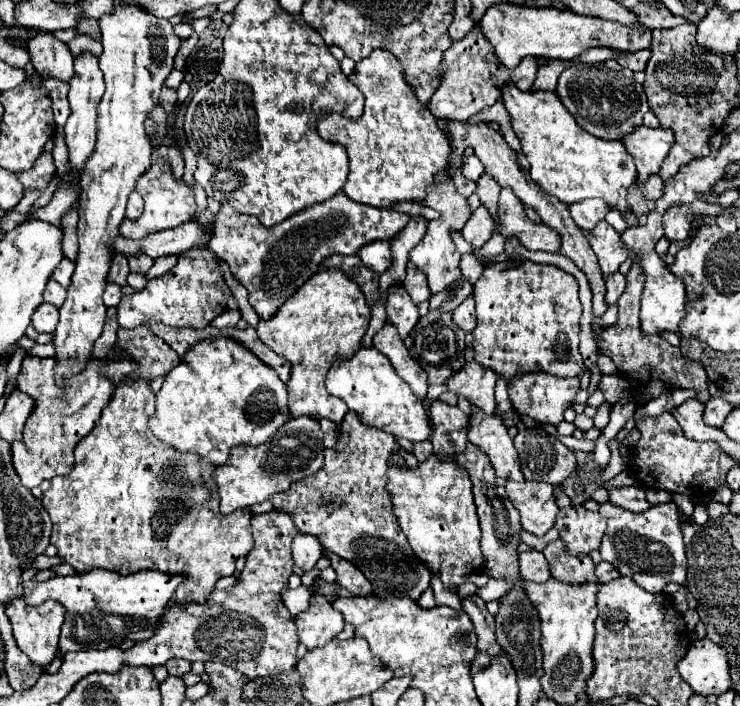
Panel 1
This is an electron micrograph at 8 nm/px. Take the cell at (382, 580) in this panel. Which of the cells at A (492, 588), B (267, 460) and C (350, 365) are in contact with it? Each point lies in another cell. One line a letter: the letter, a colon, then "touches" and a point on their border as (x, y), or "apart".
A: apart
B: touches (303, 477)
C: touches (370, 426)

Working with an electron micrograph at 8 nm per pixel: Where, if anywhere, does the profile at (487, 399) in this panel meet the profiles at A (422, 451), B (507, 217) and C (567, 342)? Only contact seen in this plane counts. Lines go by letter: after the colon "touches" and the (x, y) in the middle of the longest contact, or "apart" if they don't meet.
A: apart
B: apart
C: touches (482, 364)

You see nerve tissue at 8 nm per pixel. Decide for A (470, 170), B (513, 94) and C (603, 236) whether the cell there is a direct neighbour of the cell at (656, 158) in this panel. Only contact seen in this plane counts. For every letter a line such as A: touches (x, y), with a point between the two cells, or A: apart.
A: apart
B: touches (631, 156)
C: apart

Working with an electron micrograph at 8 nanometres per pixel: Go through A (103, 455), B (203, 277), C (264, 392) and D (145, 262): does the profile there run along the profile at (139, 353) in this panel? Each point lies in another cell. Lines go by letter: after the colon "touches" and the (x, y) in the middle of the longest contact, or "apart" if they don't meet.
A: touches (133, 371)
B: touches (132, 328)
C: touches (173, 368)
D: apart

